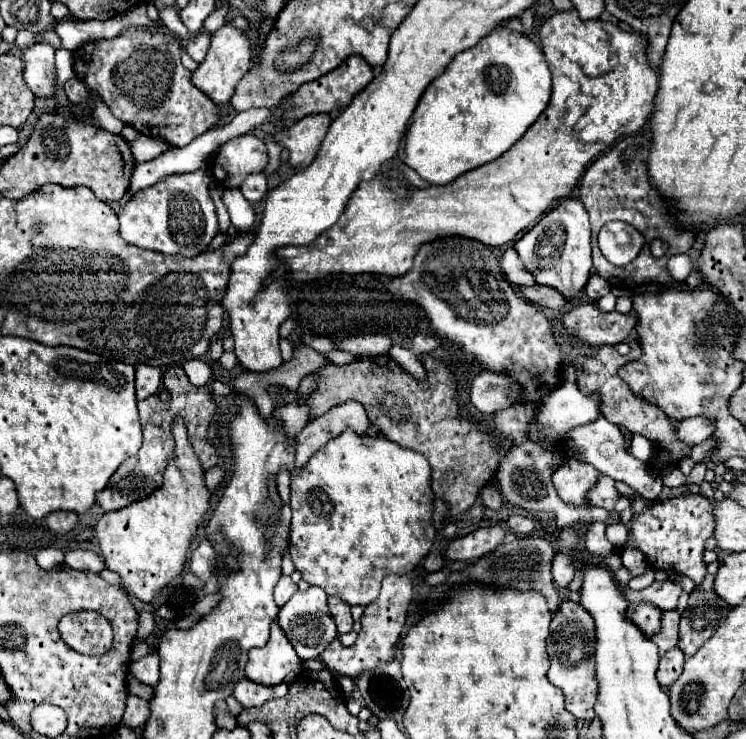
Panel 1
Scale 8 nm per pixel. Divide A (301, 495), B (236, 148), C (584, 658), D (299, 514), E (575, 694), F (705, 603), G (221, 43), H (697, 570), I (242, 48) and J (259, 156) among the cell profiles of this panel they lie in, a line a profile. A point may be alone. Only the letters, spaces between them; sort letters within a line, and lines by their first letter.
A D
B J
C E
F
G I
H

